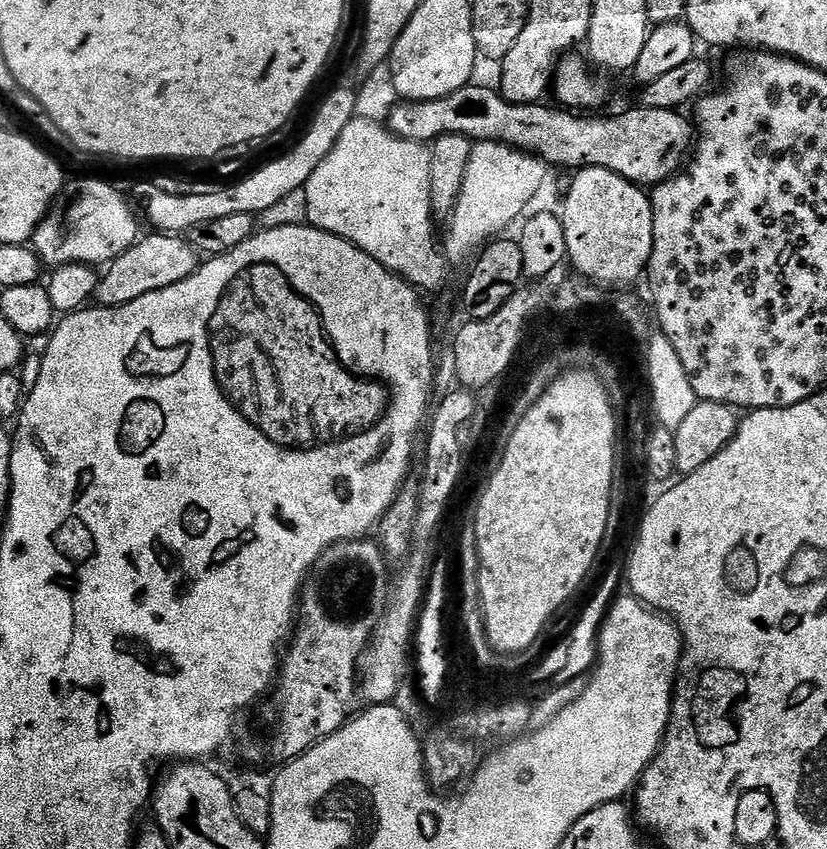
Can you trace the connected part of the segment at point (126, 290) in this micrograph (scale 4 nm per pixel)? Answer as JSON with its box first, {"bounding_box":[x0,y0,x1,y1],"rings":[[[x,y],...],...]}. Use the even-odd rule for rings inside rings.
{"bounding_box":[94,234,198,308],"rings":[[[151,234],[137,239],[136,243],[103,269],[99,277],[94,300],[101,308],[120,308],[123,304],[134,302],[134,298],[142,298],[142,294],[154,294],[154,290],[166,290],[166,286],[174,286],[198,267],[198,254],[191,245],[176,234]]]}

